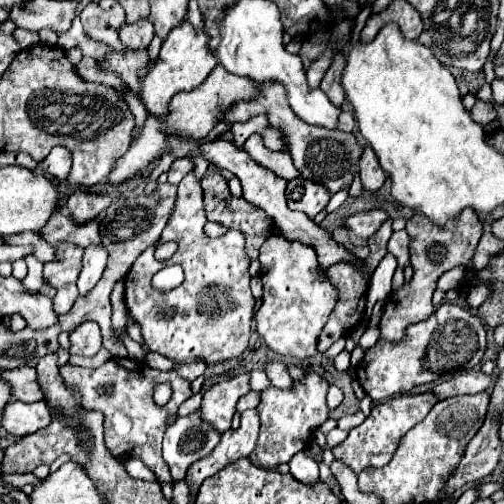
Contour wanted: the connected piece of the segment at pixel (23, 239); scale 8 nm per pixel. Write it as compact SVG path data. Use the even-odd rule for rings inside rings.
M25 232L23 235L7 235L5 237L5 243L9 245L31 245L35 249L35 257L41 261L41 263L47 263L47 261L55 261L55 253L53 253L53 247L43 241L37 233Z

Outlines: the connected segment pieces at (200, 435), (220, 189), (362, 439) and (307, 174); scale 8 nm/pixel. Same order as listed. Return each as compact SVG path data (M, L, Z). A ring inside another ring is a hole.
M199 411L187 417L177 417L177 421L167 427L163 439L163 459L169 465L173 483L185 479L189 465L209 455L219 439L221 435L201 421Z
M211 173L201 179L203 187L203 201L205 201L205 213L209 221L215 221L227 229L237 229L247 237L247 255L251 259L259 257L261 245L267 241L267 237L273 233L273 219L267 217L267 213L251 203L247 203L243 197L233 197L227 185L227 179L221 173Z
M409 393L409 395L401 395L395 399L387 399L379 405L375 405L369 413L369 417L357 425L355 429L349 431L347 439L333 447L333 455L337 461L345 463L349 469L353 469L355 473L361 473L367 467L383 467L391 461L399 439L417 423L421 423L427 413L431 411L431 407L439 401L439 397L435 393Z
M271 81L263 83L259 89L259 95L255 99L239 101L225 113L225 121L229 123L229 129L235 121L247 121L249 117L267 113L271 125L283 133L287 147L291 151L293 163L301 171L301 177L327 187L331 193L337 193L345 185L351 185L353 177L359 173L359 159L363 153L363 147L357 141L357 137L353 133L343 133L337 129L307 125L297 115L293 115L291 107L287 103L287 95L283 91L285 89L279 83L271 83Z

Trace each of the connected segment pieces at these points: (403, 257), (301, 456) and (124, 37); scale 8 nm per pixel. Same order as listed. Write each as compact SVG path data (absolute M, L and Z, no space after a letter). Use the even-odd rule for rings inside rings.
M397 231L391 235L387 251L397 259L399 267L409 265L409 235L405 231Z
M299 451L291 461L289 461L289 467L291 467L291 475L297 479L297 481L301 481L301 483L305 483L305 485L313 485L315 481L319 481L319 465L311 459L311 457L307 457L303 451Z
M141 19L135 25L123 25L121 27L121 41L123 45L131 47L131 49L147 49L149 43L153 41L153 25L147 19Z

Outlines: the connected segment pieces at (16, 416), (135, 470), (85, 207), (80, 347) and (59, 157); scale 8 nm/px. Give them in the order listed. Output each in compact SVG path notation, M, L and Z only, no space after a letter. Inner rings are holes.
M9 401L9 405L3 409L1 425L7 433L15 437L31 435L51 423L51 411L47 403L23 403L23 401Z
M135 457L127 459L127 461L125 461L125 471L127 471L127 475L129 475L129 477L133 477L133 479L141 479L141 481L155 481L155 473L153 473L151 469L147 469L147 467L141 463L141 459L139 459L139 461L137 461Z
M77 189L67 199L65 205L69 209L71 219L75 219L77 225L83 225L83 223L99 217L111 205L111 197L109 195L89 195L89 193Z
M87 321L83 323L81 327L77 327L71 335L71 353L75 355L87 355L87 357L93 357L99 349L101 349L101 331L99 331L99 325L93 323L93 321Z
M55 147L55 151L49 153L49 157L37 167L35 173L45 173L45 175L61 181L67 177L69 169L71 169L71 151L67 151L63 147Z

